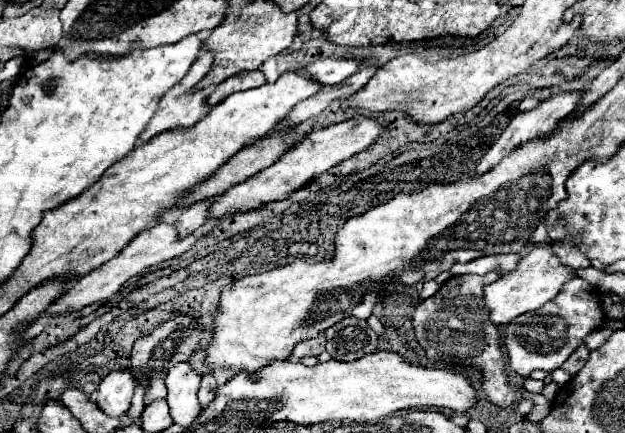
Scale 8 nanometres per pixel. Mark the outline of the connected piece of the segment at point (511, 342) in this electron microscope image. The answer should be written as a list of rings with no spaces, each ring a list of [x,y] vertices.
[[[574,277],[564,283],[560,293],[552,301],[548,301],[538,313],[528,311],[526,315],[518,315],[512,323],[504,327],[508,363],[522,377],[528,377],[534,369],[552,373],[580,347],[590,331],[600,329],[604,323],[606,313],[594,297],[594,289],[584,279]]]

